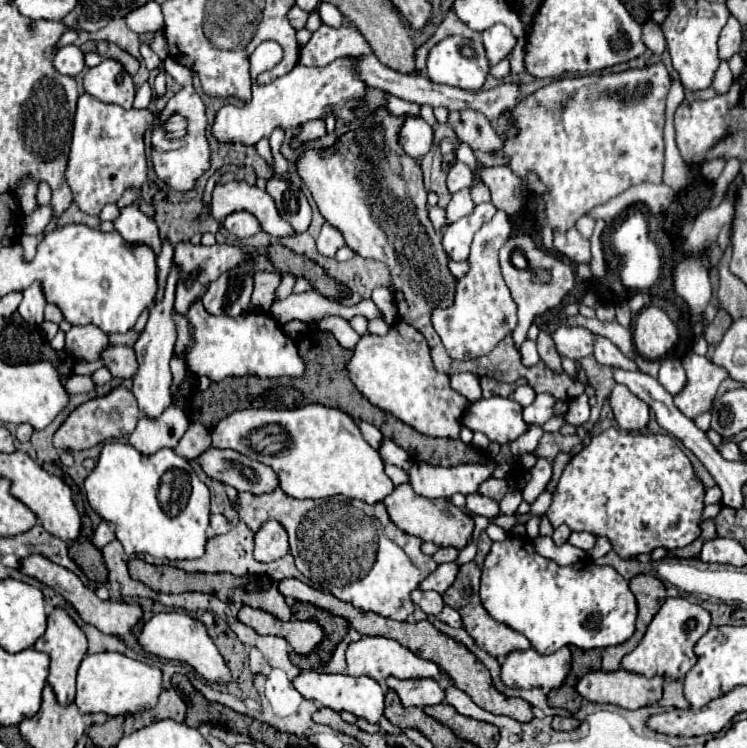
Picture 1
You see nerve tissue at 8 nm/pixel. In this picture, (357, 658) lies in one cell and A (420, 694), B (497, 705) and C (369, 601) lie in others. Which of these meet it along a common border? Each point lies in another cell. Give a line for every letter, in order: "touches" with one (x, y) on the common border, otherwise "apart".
A: touches (411, 678)
B: touches (408, 650)
C: apart

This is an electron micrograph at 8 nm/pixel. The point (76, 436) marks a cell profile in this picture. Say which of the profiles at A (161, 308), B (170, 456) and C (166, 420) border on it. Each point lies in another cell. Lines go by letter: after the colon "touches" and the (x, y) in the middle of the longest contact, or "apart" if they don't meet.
A: touches (136, 402)
B: touches (112, 439)
C: touches (134, 427)

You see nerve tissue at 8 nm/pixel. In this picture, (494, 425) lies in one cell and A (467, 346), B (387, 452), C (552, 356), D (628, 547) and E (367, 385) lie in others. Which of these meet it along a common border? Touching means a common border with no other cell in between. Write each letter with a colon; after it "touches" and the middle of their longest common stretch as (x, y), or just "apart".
A: apart
B: apart
C: apart
D: apart
E: touches (463, 414)

